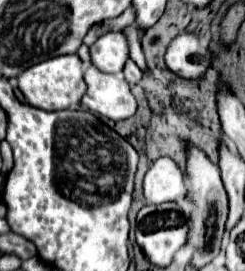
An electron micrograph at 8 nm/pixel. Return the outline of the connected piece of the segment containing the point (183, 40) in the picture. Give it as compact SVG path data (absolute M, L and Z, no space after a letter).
M184 31L172 39L164 53L166 67L184 79L194 79L204 75L208 67L208 49L200 47L196 35Z

